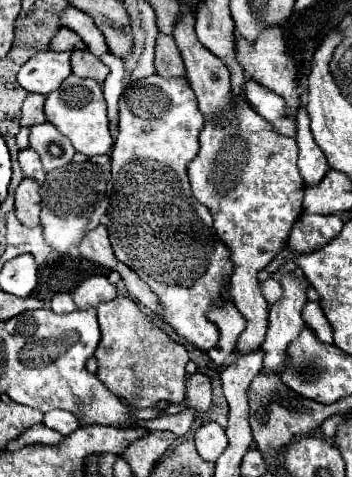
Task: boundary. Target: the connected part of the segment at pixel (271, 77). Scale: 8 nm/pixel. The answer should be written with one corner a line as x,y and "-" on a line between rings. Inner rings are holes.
270,26
258,34
254,42
248,42
246,38
236,38
236,60
244,68
244,72
258,82
262,88
278,94
286,102
286,114
294,120
300,108
300,90
298,90
298,78
296,78
296,64
286,48
286,38
280,26

